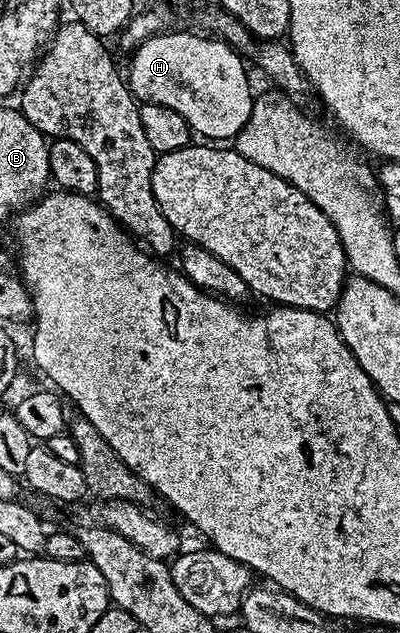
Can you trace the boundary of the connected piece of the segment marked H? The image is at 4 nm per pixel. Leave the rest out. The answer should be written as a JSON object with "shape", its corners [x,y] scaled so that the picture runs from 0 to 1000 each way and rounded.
{"shape":[[[430,51],[418,54],[403,54],[398,57],[378,57],[365,66],[355,66],[328,84],[330,96],[320,101],[320,114],[315,107],[315,131],[323,139],[330,141],[333,152],[340,153],[350,164],[393,164],[395,167],[415,167],[425,174],[438,174],[443,180],[455,180],[455,186],[465,186],[465,193],[480,201],[483,210],[493,216],[513,215],[513,223],[520,224],[580,224],[588,223],[593,212],[608,205],[615,199],[615,193],[625,186],[625,180],[633,174],[633,161],[638,158],[635,144],[625,136],[625,126],[620,123],[623,109],[615,106],[615,96],[608,90],[578,76],[578,73],[558,63],[558,60],[543,60],[530,54],[508,54],[498,57],[490,51]]]}

